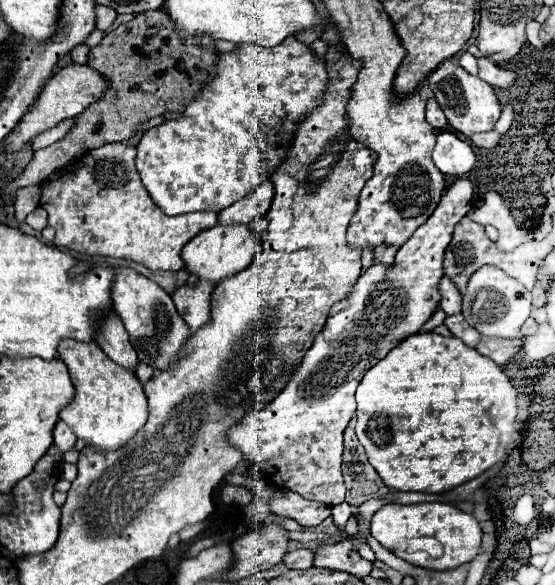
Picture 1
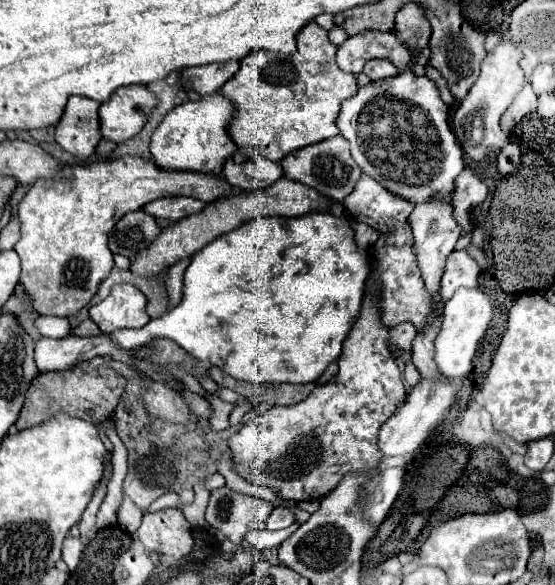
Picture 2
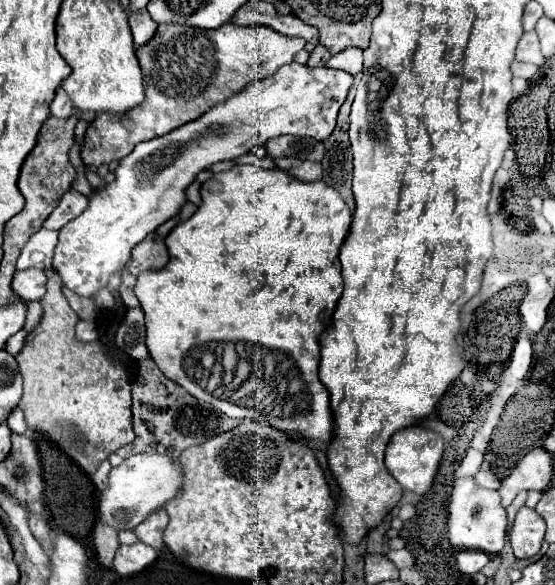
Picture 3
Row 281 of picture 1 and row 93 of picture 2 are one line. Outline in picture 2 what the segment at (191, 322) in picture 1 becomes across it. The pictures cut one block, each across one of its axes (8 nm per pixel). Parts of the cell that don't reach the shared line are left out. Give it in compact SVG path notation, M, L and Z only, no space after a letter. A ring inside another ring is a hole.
M238 60L228 62L214 62L206 66L194 66L182 70L184 86L190 90L196 90L198 94L210 94L216 92L238 72Z

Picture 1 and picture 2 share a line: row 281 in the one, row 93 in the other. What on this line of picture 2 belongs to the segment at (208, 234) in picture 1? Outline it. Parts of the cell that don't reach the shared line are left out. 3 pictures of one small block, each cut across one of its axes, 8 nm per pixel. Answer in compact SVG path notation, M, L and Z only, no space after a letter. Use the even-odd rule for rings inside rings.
M222 92L206 94L196 102L186 102L170 110L156 132L152 134L150 152L156 164L166 170L192 170L192 172L222 172L222 164L234 154L236 144L228 134L230 118L234 118L234 106Z

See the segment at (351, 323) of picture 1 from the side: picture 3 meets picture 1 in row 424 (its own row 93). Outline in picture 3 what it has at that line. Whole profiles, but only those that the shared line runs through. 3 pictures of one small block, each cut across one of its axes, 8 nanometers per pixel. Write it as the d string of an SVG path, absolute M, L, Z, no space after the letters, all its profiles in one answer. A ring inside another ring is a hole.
M290 62L270 78L252 82L242 92L232 94L224 104L212 106L206 114L202 114L198 120L192 120L166 136L140 142L136 148L120 160L120 166L116 168L116 180L110 182L104 190L94 192L90 198L88 208L68 222L60 230L58 246L54 250L52 268L60 274L66 288L76 292L78 296L92 298L100 288L108 284L110 274L122 272L126 262L130 260L130 250L134 244L142 242L150 232L154 232L160 224L170 220L174 214L178 214L180 206L186 202L186 188L194 182L196 174L210 168L216 162L222 160L234 160L246 152L250 152L254 146L260 146L268 142L270 138L292 134L292 136L310 136L316 140L326 140L334 126L336 126L336 114L340 104L346 100L346 94L352 86L352 76L342 70L332 68L310 68L298 62Z

